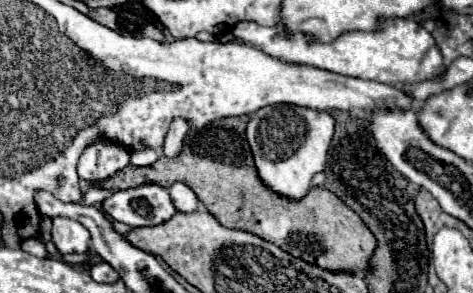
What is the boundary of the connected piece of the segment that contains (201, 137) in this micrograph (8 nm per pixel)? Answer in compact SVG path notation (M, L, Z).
M248 116L216 120L196 134L188 134L184 148L176 158L162 156L156 164L146 168L124 168L118 176L104 180L100 186L112 190L138 188L142 184L170 188L174 182L184 182L196 192L206 210L226 228L256 234L292 256L326 270L366 270L376 240L366 224L362 224L360 216L324 186L312 186L302 200L288 200L270 190L256 172L244 134L246 124Z

